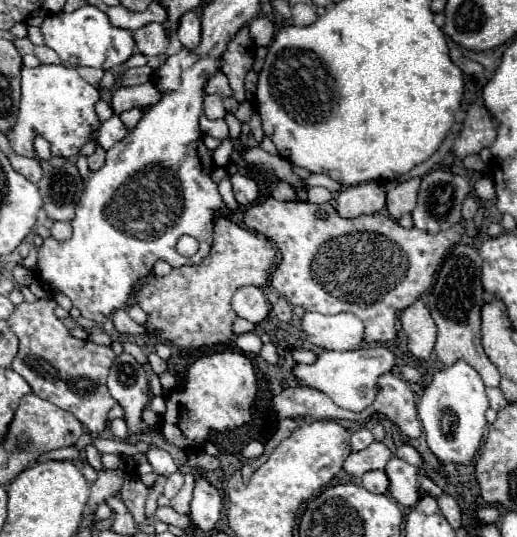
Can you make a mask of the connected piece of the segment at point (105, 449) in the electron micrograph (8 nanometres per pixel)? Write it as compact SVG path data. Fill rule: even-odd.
M92 438L92 446L100 452L100 454L122 454L122 456L132 456L136 452L146 454L150 444L148 442L136 442L136 444L128 444L128 442L120 442L120 440L106 440L106 438Z

